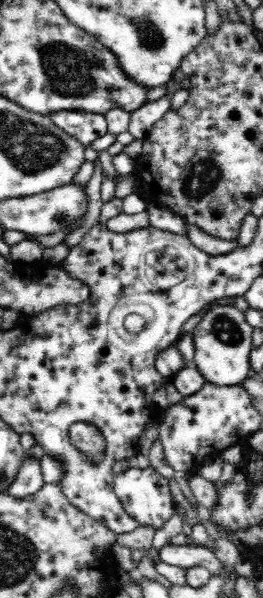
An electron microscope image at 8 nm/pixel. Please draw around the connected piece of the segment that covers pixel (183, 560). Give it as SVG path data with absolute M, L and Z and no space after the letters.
M168 541L159 549L159 553L162 563L172 567L186 569L200 565L208 569L212 576L220 576L224 573L222 563L205 545L198 547L173 545Z

